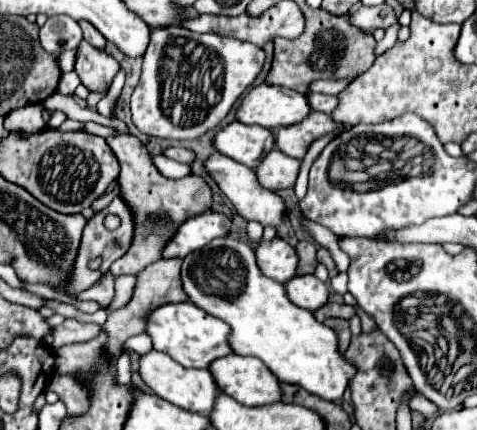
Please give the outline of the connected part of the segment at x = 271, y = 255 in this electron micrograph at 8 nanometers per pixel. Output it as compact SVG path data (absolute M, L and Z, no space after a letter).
M275 237L269 243L259 243L255 255L259 269L269 279L287 283L297 275L297 263L299 263L297 251L279 237Z

